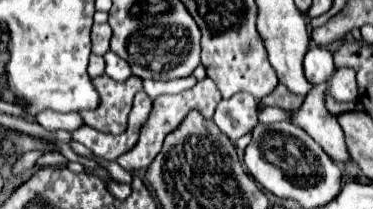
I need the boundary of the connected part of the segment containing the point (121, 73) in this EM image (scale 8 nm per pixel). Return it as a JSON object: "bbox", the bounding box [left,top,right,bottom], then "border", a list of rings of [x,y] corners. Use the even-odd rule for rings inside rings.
{"bbox":[104,52,132,82],"border":[[[108,52],[104,56],[104,60],[106,60],[106,74],[110,78],[114,78],[116,82],[124,82],[126,78],[132,76],[132,70],[130,70],[128,62],[122,60],[122,58],[118,58],[114,52]]]}

